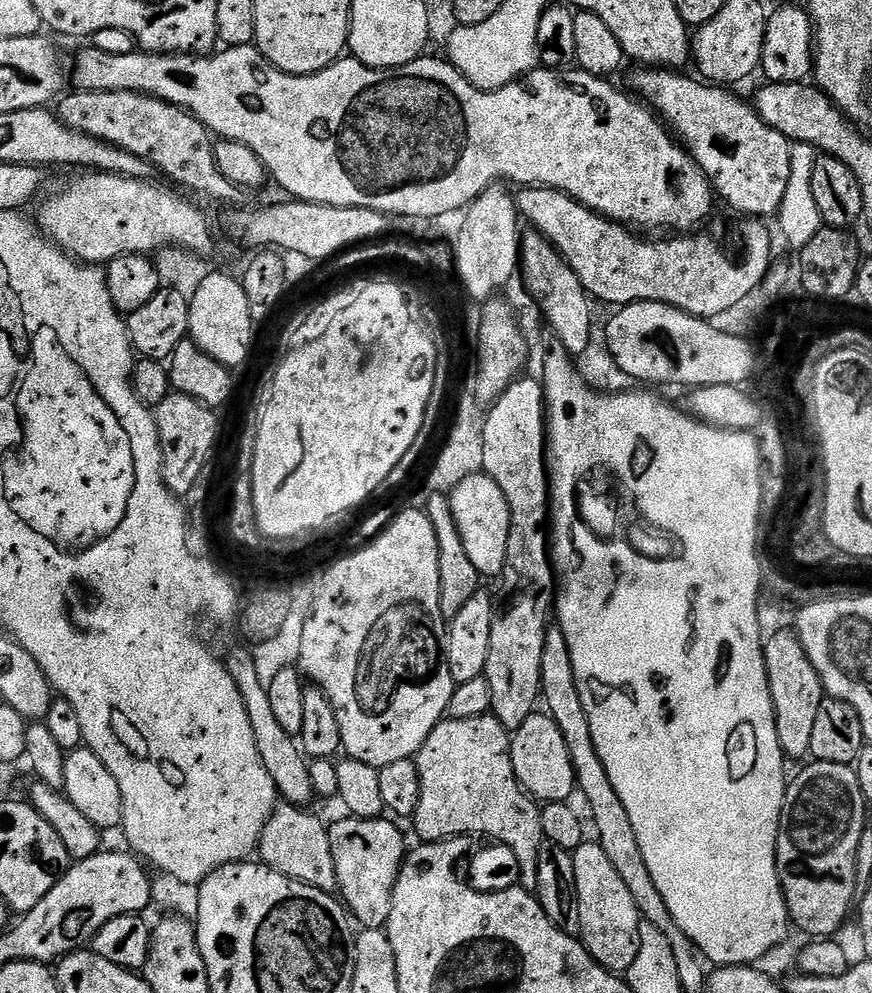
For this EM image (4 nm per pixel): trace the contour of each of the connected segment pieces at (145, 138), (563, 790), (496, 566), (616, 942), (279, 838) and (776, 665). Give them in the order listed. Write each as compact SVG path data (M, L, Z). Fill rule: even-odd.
M70 92L59 101L61 104L58 107L60 121L66 126L88 134L90 138L108 142L118 150L126 150L126 154L134 154L134 158L142 158L142 162L149 164L159 175L161 172L166 179L173 180L168 182L177 189L185 188L180 190L193 192L188 193L193 197L205 196L220 204L232 204L228 206L249 203L247 191L234 186L234 182L229 182L227 178L222 178L212 133L185 108L141 92Z
M543 711L533 712L516 732L511 733L512 749L510 758L514 762L514 774L525 792L537 802L558 804L571 801L577 791L576 771L570 758L570 750L566 750L566 738L562 738L562 730L552 721L551 716Z
M483 470L462 478L448 496L450 514L454 514L454 523L458 526L458 535L462 538L462 547L474 564L474 570L482 578L499 577L506 564L506 542L510 542L510 506L506 494L498 487L498 482L490 478Z
M585 842L572 853L576 893L578 894L579 939L607 972L627 974L639 952L640 911L634 906L630 889L622 882L618 870L610 863L606 850L595 842Z
M287 802L277 806L260 835L258 860L286 878L314 886L323 892L335 893L334 854L330 854L328 824L308 811L312 810Z
M787 630L765 640L764 661L766 678L770 682L770 698L774 702L778 742L789 761L800 760L810 753L810 737L818 715L818 706L822 706L826 695L824 683L818 670L814 670L814 662L810 662L795 631Z

